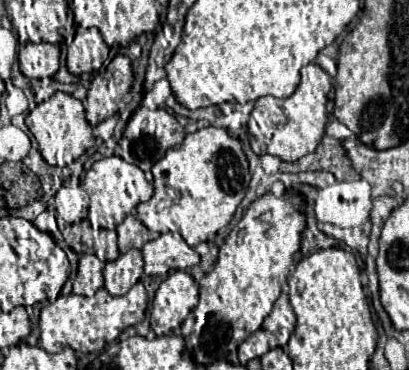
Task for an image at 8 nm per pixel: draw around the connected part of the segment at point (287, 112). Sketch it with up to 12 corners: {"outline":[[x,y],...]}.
{"outline":[[309,63],[287,99],[259,97],[252,151],[297,161],[327,125],[331,77]]}

